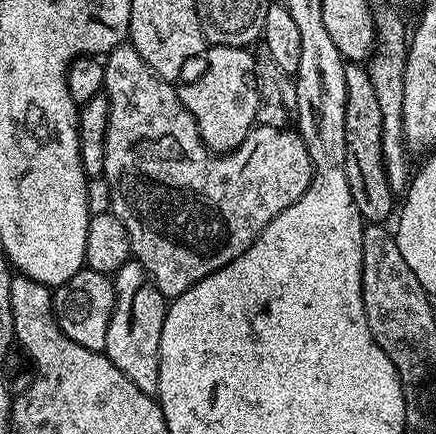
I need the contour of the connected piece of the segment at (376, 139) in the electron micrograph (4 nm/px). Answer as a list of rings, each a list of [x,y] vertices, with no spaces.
[[[359,64],[345,65],[345,172],[353,204],[361,212],[364,223],[383,224],[397,210],[397,195],[389,188],[385,164],[381,156],[381,108],[373,93],[373,80]]]

